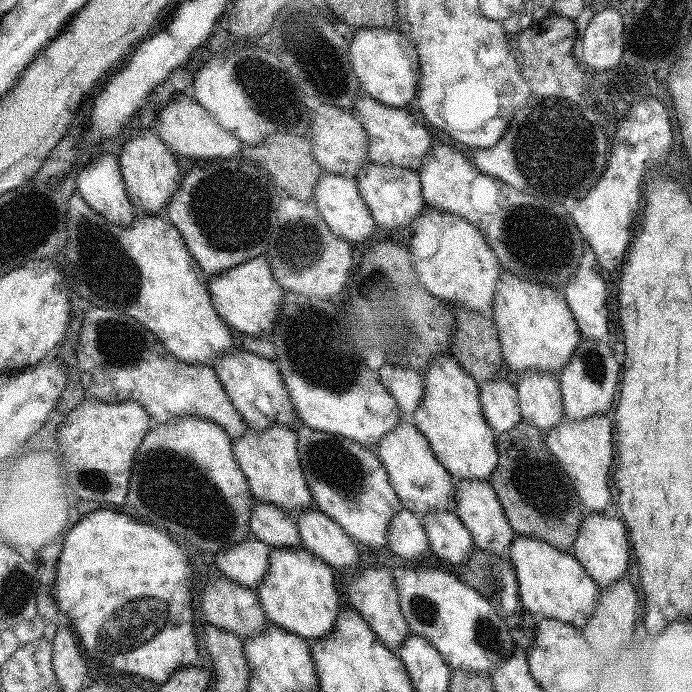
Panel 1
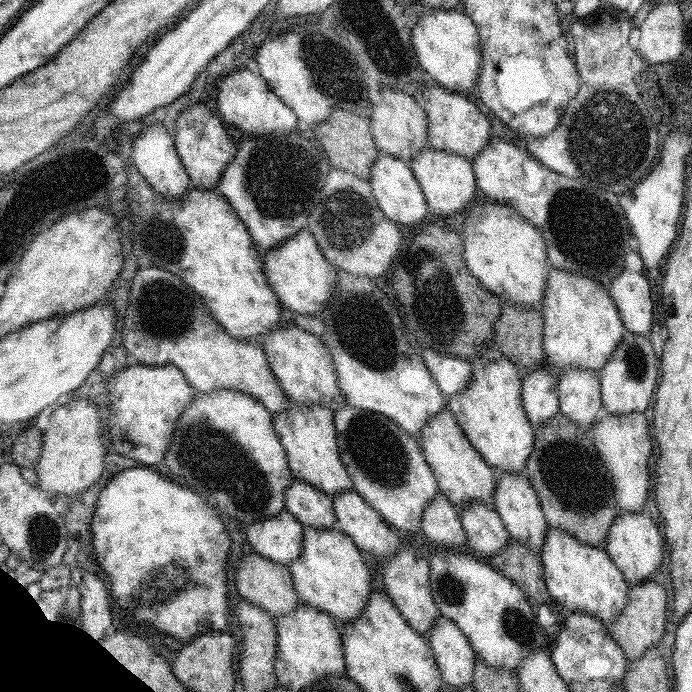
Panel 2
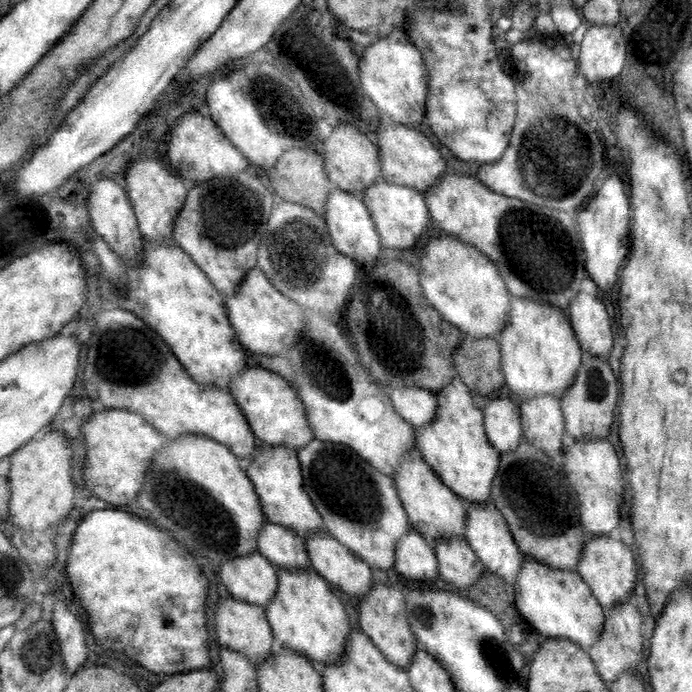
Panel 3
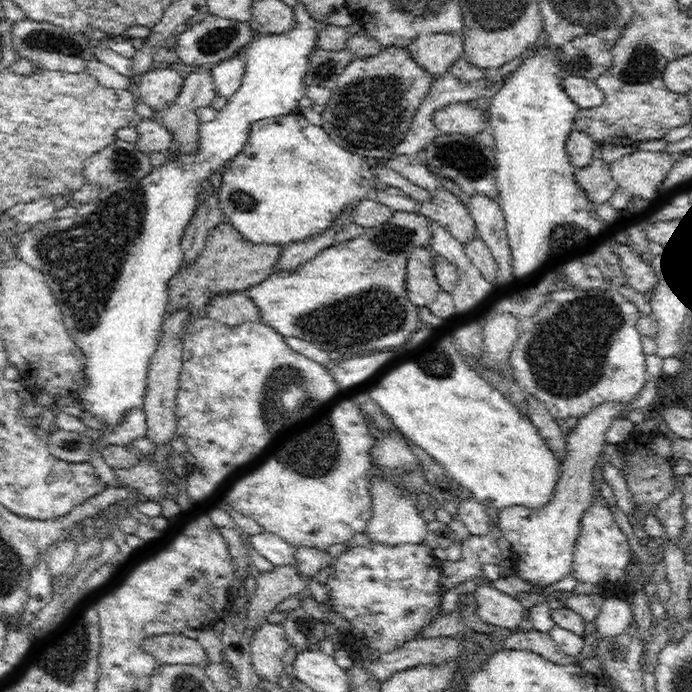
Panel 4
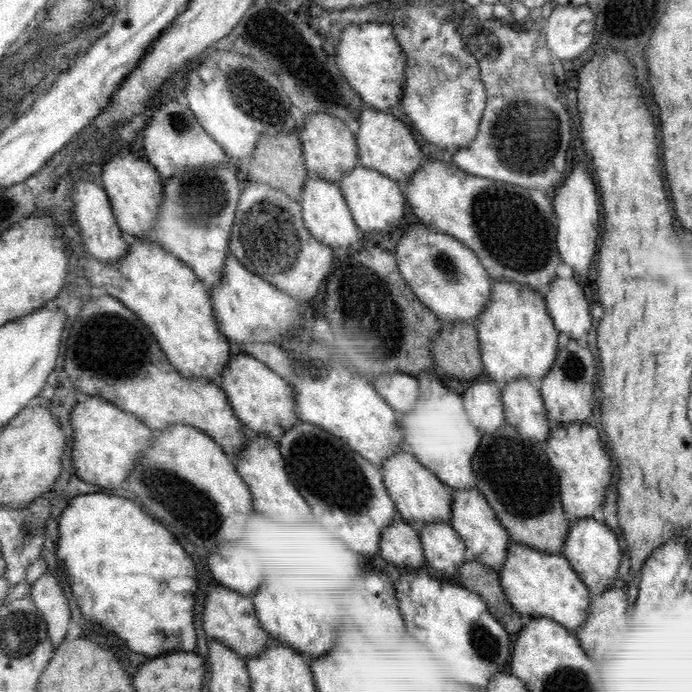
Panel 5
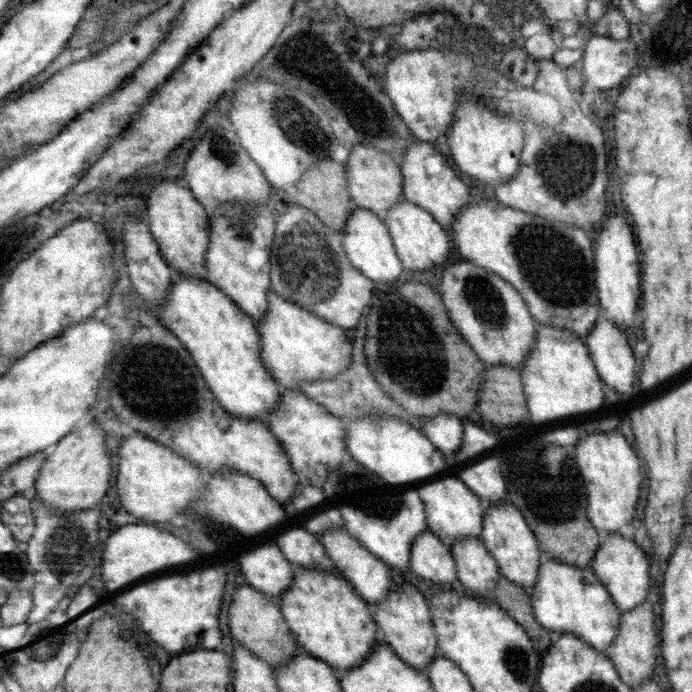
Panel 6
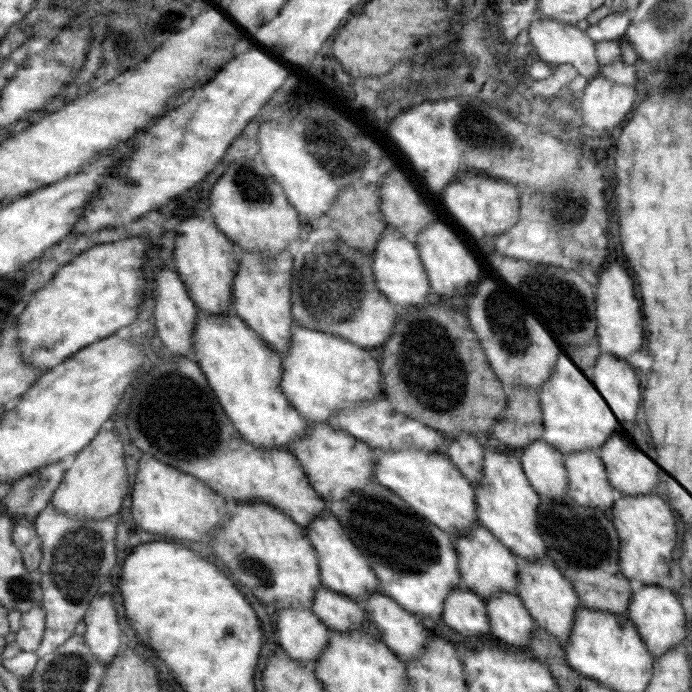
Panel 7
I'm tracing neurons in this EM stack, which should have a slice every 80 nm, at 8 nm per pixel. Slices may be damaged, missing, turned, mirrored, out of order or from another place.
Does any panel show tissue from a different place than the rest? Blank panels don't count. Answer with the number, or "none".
4

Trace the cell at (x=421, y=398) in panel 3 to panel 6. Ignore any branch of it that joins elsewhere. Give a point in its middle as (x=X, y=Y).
(x=446, y=432)

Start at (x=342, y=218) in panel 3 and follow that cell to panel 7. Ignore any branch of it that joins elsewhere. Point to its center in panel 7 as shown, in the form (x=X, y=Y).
(x=400, y=272)

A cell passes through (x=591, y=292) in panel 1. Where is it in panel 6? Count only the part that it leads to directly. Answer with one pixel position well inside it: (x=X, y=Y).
(x=615, y=363)

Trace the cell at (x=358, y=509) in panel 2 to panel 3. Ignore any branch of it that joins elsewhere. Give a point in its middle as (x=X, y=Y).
(x=329, y=557)

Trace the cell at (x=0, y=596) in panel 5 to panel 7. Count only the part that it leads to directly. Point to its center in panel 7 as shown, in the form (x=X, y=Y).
(x=34, y=627)

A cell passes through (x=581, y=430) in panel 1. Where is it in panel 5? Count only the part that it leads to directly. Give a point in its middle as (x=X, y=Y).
(x=585, y=471)

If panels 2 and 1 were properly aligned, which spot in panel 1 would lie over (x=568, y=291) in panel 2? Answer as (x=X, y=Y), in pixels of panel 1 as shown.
(x=527, y=306)

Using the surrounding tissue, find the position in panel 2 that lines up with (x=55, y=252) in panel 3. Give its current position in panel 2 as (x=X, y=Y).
(x=106, y=207)

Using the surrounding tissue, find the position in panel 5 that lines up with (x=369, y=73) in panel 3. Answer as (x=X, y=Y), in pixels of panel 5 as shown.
(x=337, y=53)

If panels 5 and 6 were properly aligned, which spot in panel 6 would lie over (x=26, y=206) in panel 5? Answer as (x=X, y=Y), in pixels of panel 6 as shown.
(x=62, y=225)

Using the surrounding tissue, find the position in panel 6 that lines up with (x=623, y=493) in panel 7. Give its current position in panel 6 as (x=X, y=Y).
(x=595, y=439)

